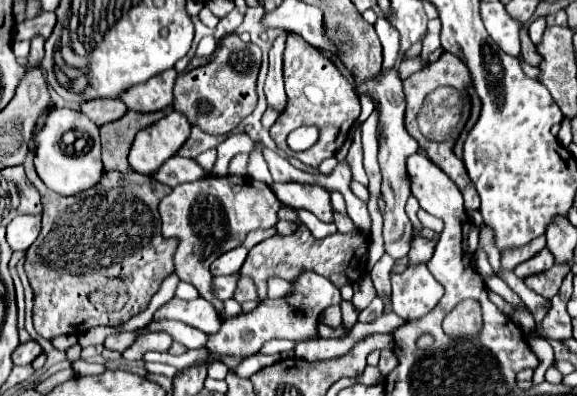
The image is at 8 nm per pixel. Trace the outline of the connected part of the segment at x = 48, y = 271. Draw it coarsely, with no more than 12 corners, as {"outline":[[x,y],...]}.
{"outline":[[33,167],[27,251],[45,339],[127,323],[173,273],[171,187],[105,171],[71,197]]}

